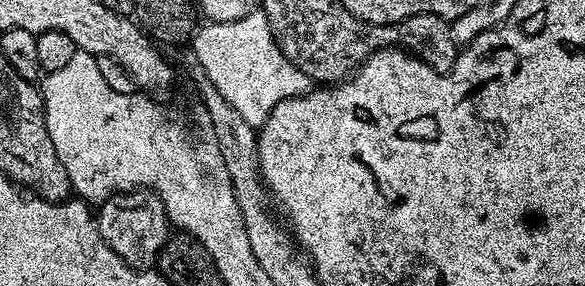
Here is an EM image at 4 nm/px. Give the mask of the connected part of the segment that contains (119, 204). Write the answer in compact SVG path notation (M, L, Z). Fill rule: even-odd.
M118 191L100 204L95 215L103 241L128 267L149 269L156 264L157 254L169 240L171 224L163 201L153 191Z

